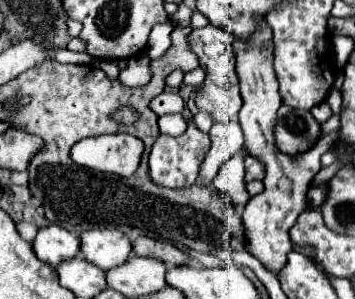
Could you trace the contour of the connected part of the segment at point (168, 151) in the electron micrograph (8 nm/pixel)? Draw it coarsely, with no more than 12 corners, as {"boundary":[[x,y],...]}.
{"boundary":[[193,119],[179,137],[159,135],[149,173],[185,189],[199,177],[211,141]]}

